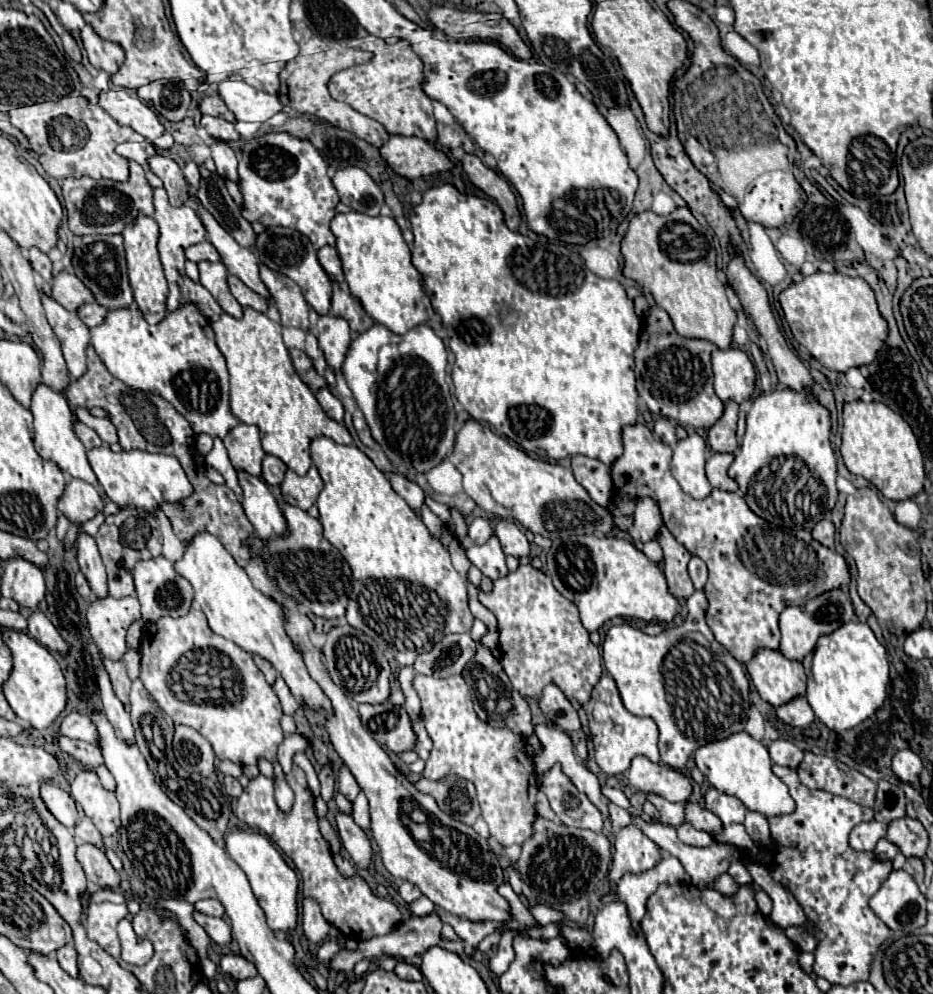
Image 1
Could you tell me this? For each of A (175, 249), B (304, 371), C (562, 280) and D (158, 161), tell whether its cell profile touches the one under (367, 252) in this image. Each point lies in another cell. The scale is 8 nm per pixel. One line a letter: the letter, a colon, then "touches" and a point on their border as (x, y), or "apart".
A: apart
B: apart
C: touches (421, 281)
D: apart

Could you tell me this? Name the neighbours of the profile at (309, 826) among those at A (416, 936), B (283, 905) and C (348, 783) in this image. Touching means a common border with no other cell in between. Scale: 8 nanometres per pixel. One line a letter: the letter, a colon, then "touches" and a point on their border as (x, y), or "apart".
A: touches (384, 934)
B: touches (270, 840)
C: apart

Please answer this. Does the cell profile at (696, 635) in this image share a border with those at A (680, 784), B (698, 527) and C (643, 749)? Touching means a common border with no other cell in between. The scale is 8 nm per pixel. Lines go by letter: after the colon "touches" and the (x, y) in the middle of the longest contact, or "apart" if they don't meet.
A: touches (669, 766)
B: touches (714, 635)
C: touches (637, 715)

